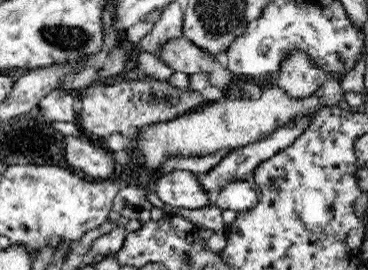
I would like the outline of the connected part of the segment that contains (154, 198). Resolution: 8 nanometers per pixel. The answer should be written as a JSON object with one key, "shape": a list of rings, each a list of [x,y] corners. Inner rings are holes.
{"shape":[[[151,189],[151,193],[147,193],[147,200],[153,202],[154,207],[162,209],[165,214],[179,214],[183,218],[189,220],[199,229],[210,229],[214,232],[226,228],[223,222],[222,209],[212,204],[209,207],[201,207],[201,209],[185,209],[185,207],[173,207],[167,205],[157,195],[156,191]]]}

